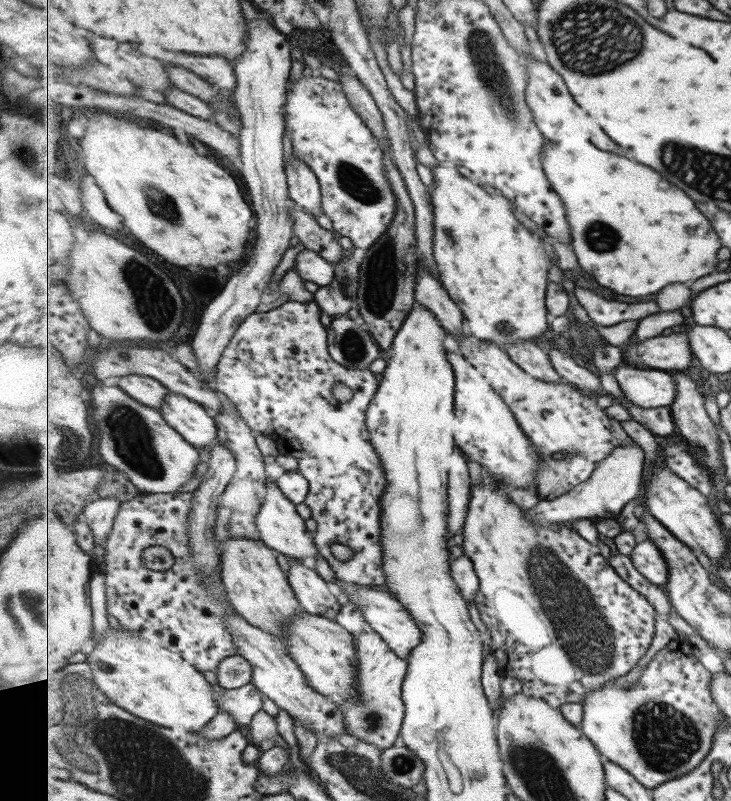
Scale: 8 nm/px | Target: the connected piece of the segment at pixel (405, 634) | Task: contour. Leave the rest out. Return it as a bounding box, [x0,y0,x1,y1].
[336,578,423,658]

